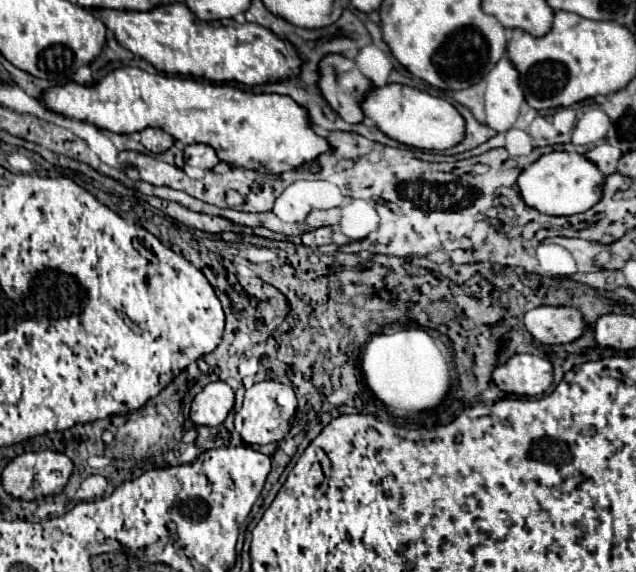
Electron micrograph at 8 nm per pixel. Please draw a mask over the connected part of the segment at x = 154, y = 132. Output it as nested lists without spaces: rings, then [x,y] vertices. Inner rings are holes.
[[[147,127],[141,131],[141,143],[151,153],[165,153],[173,145],[173,137],[157,127]]]

